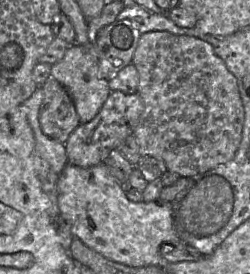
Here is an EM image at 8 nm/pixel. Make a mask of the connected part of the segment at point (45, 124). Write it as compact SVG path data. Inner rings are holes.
M53 78L42 85L42 90L43 101L39 111L41 130L49 138L64 144L80 124L73 100Z

